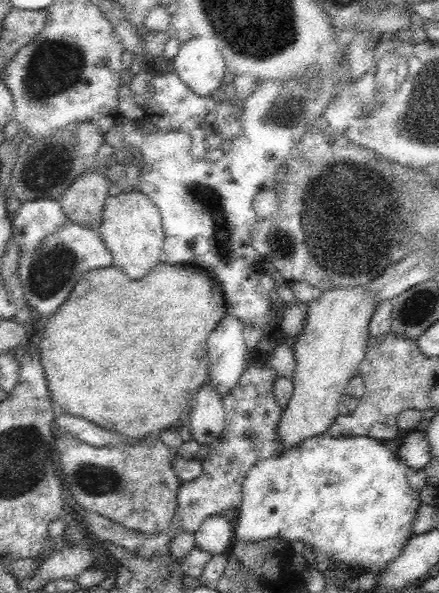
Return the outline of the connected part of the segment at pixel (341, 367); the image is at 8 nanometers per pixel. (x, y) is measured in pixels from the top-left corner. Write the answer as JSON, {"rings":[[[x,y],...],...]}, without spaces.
{"rings":[[[338,286],[306,303],[306,324],[294,342],[296,368],[290,379],[294,390],[277,425],[277,438],[285,450],[324,434],[340,416],[340,402],[366,355],[368,325],[377,304],[365,286]]]}

